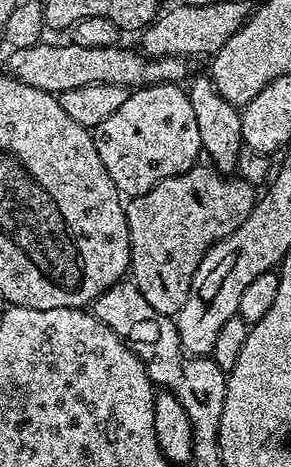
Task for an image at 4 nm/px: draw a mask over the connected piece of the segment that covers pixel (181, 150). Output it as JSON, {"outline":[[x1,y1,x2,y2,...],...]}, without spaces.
{"outline":[[154,83,150,87,141,87,133,90,126,101,122,101,122,105,112,116,106,117,106,121,102,121,102,125,98,125,92,131,92,140,94,141,94,149,98,149,98,157,102,157,102,165,106,165,106,173,110,173,110,181,114,181,116,190,121,196,131,197,141,195,150,189,154,189,154,185,158,185,162,181,166,181,175,175,186,173,191,167,197,166,198,160,201,158,202,148,200,146,200,138,198,137,198,121,194,118,194,105,190,105,188,100,188,92,183,86,175,83]]}

